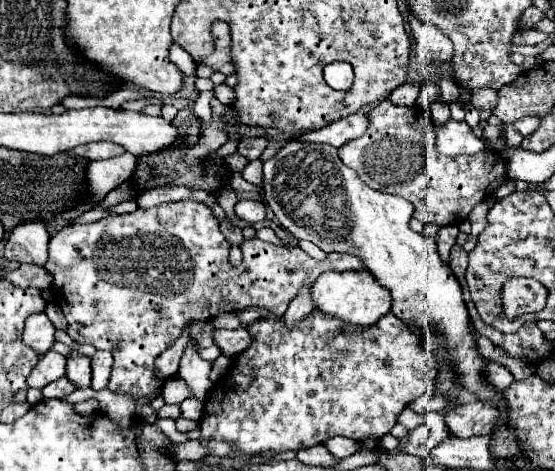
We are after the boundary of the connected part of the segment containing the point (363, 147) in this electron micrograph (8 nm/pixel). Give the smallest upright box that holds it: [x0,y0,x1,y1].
[338,100,508,226]

